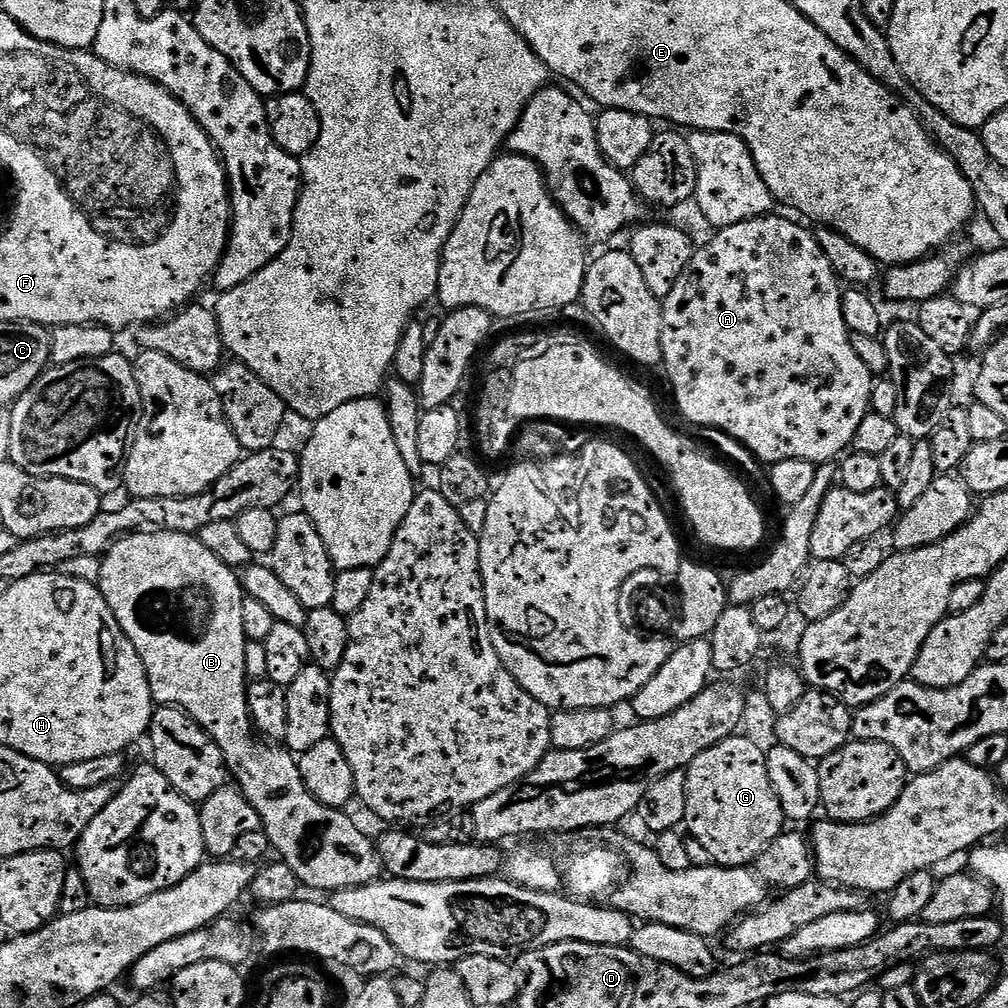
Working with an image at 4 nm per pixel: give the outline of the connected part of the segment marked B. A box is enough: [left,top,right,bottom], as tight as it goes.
[98,530,382,894]

